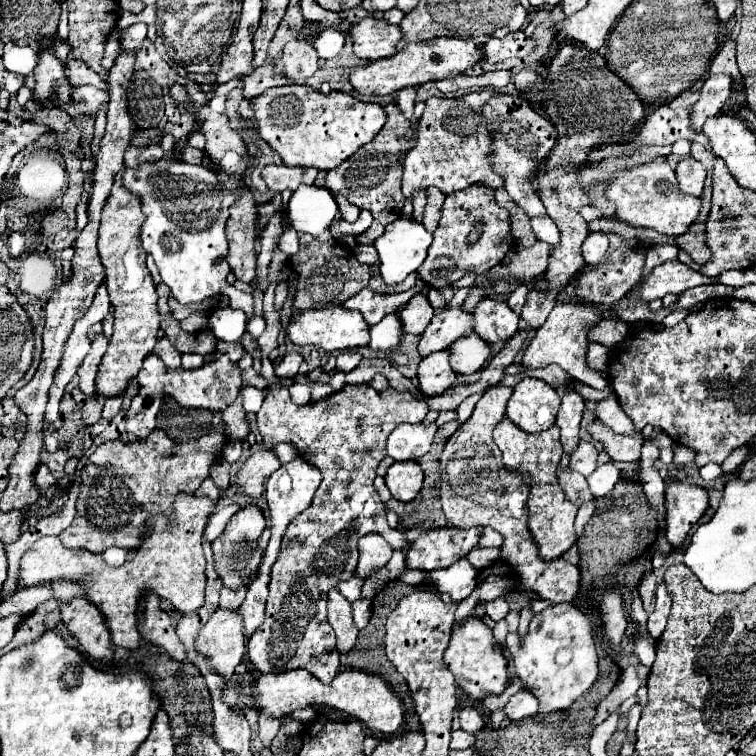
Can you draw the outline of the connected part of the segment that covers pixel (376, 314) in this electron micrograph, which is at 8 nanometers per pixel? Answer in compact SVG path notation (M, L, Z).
M419 285L419 287L413 287L405 293L393 293L393 295L381 295L381 293L375 293L371 291L369 287L363 287L357 295L353 295L351 299L347 299L343 303L343 307L347 309L355 309L363 315L363 319L369 323L369 325L375 325L379 323L387 313L393 313L393 311L399 311L415 293L419 291L425 291L425 285Z

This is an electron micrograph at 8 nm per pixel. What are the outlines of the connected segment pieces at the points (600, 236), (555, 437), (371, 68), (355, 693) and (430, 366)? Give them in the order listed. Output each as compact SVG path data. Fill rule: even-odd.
M591 233L583 243L583 259L587 265L599 265L609 249L609 239L605 233Z
M503 417L493 431L493 439L503 453L503 465L511 473L519 473L523 477L529 477L531 481L529 497L527 497L527 509L529 509L527 525L533 541L539 547L539 557L545 559L547 563L559 559L577 541L577 533L573 527L577 505L565 499L565 493L557 485L557 477L555 477L555 467L559 465L559 459L563 455L563 447L559 443L559 427L551 425L547 431L539 431L537 435L531 435L515 427L507 417Z
M435 37L431 41L411 43L403 51L399 51L391 57L371 61L367 67L355 67L355 71L351 71L349 79L351 79L353 89L357 89L359 93L387 95L397 89L423 85L427 81L441 81L441 79L457 77L479 63L479 51L483 51L483 47L479 47L471 41L465 41L465 39Z
M293 669L277 675L259 675L257 679L257 697L249 699L251 707L261 707L271 717L285 717L291 711L307 707L307 705L327 705L339 711L345 711L359 721L363 721L369 729L379 731L383 735L391 735L403 723L403 707L395 693L387 687L387 683L371 673L357 673L357 671L341 671L329 685L319 683L309 671Z
M439 351L421 359L417 377L419 377L419 391L423 395L429 397L441 395L457 379L457 373L449 365L449 355L451 355L449 351Z

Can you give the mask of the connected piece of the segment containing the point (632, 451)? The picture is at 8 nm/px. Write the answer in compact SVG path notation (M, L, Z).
M595 421L587 427L589 435L603 443L605 451L613 461L638 461L641 457L643 439L639 435L617 435L601 421Z

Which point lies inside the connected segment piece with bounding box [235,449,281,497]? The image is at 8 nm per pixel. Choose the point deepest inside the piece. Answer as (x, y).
(251, 478)

